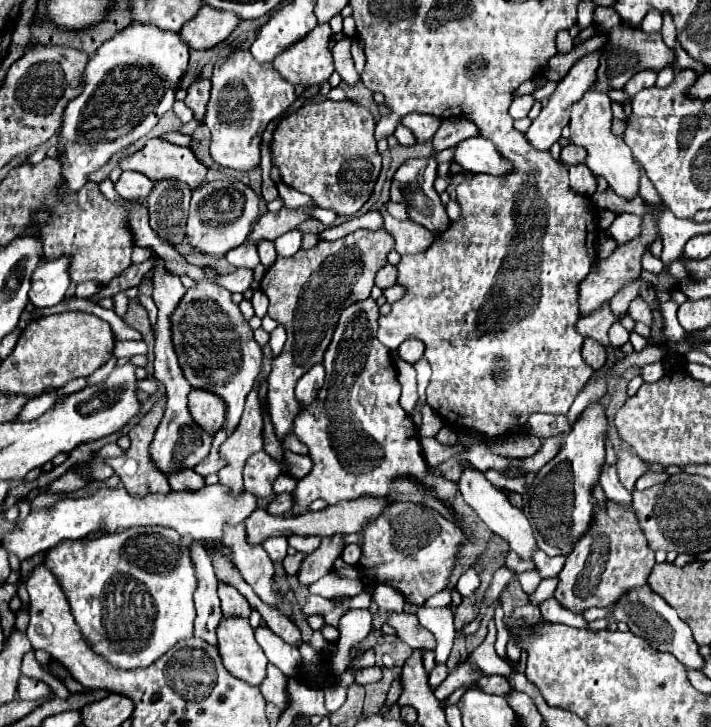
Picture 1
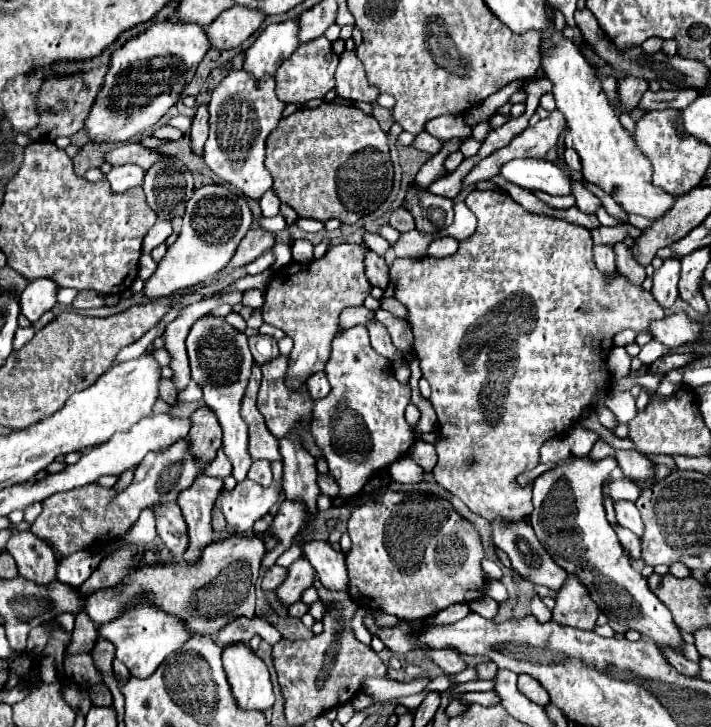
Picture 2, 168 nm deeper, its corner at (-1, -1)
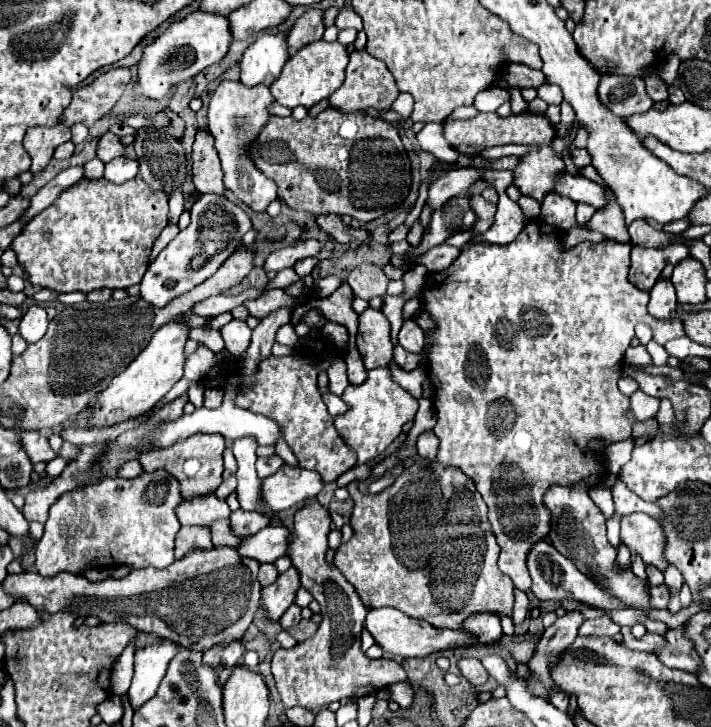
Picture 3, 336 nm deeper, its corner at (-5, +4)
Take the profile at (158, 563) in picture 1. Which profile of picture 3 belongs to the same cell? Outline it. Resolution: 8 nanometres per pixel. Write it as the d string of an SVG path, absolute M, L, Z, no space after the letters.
M158 639L156 643L150 643L146 647L136 649L134 653L134 679L128 689L132 707L140 707L146 699L150 699L156 693L156 687L160 685L160 679L166 673L166 667L170 659L180 651L182 647L176 641L170 639Z

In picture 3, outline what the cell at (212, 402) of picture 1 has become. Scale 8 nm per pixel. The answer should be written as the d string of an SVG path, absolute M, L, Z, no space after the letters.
M198 433L188 437L186 441L174 443L172 447L164 451L148 451L146 455L140 455L140 465L144 471L156 471L156 469L166 469L170 475L176 475L182 487L184 499L196 497L196 495L206 495L214 493L218 485L222 483L222 451L224 451L224 437L222 435L208 435L208 433Z

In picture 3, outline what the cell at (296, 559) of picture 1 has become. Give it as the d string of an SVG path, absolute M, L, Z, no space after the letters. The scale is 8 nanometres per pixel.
M266 563L266 565L262 565L260 567L260 573L258 573L258 581L260 581L260 585L262 587L266 587L266 585L272 585L276 579L278 579L278 569L276 569L276 565L272 565L272 563Z

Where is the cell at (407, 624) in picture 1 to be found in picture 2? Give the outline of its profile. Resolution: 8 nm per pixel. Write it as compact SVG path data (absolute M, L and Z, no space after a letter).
M428 650L428 656L446 672L446 674L458 674L462 670L466 670L466 662L460 658L458 652L454 650Z

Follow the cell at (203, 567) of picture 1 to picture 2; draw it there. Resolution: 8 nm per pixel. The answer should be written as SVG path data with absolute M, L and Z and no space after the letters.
M201 473L192 486L178 496L178 504L182 508L184 520L188 522L190 548L184 552L184 560L188 562L194 562L200 556L202 548L214 542L210 514L222 486L224 482L220 478L212 478Z

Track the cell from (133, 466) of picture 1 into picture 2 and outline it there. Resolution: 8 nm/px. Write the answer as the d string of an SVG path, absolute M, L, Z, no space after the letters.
M160 504L152 508L156 512L156 528L160 540L166 544L174 558L182 558L188 550L188 526L178 504Z

